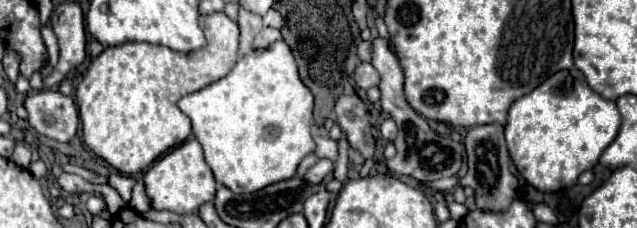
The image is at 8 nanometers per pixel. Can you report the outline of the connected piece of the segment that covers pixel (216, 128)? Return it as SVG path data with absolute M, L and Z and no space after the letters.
M283 38L275 40L271 48L239 58L225 78L181 98L179 108L191 118L193 134L203 146L205 160L211 166L215 180L233 192L257 192L267 184L295 176L299 162L315 150L315 142L311 138L313 94L301 82L295 56Z

